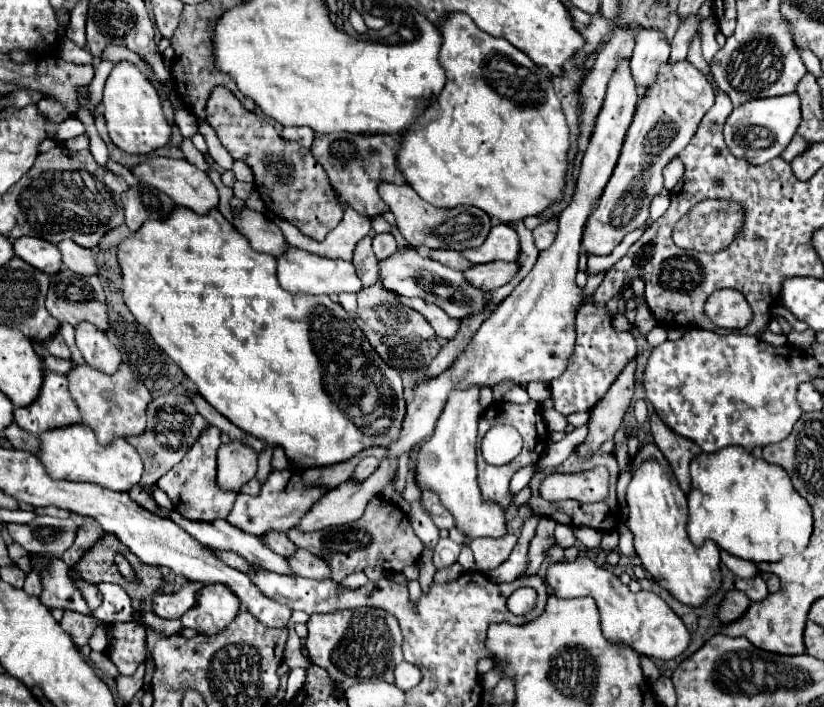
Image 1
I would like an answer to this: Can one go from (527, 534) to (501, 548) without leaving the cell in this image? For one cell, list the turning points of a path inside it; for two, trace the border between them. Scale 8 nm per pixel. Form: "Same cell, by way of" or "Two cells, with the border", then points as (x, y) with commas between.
Two cells, with the border (486, 574), (509, 559), (513, 548), (517, 545), (518, 537)

